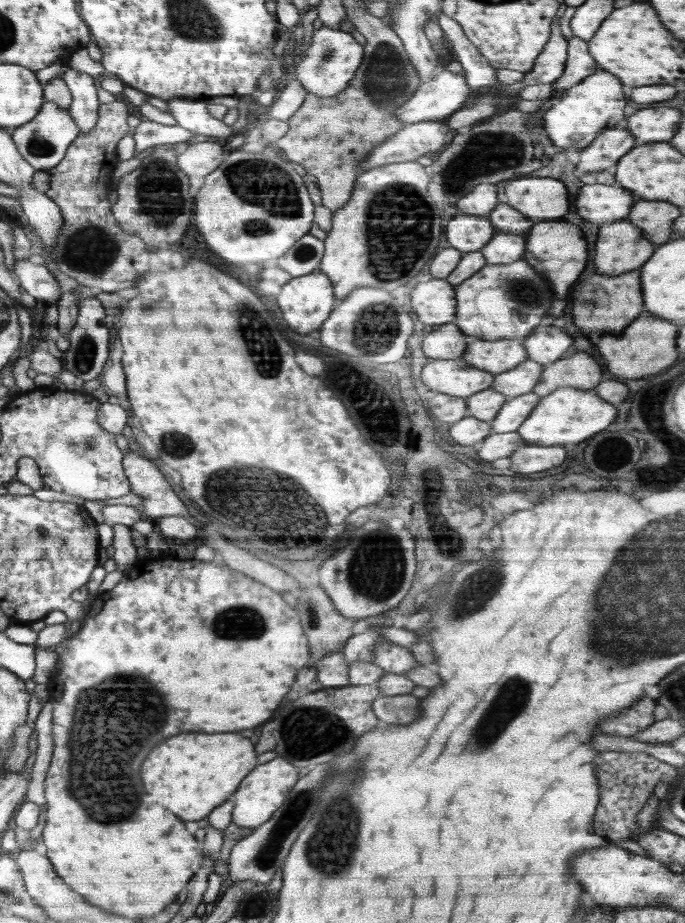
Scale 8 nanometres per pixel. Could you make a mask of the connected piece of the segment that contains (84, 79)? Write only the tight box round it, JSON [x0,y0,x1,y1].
[62,66,99,136]

